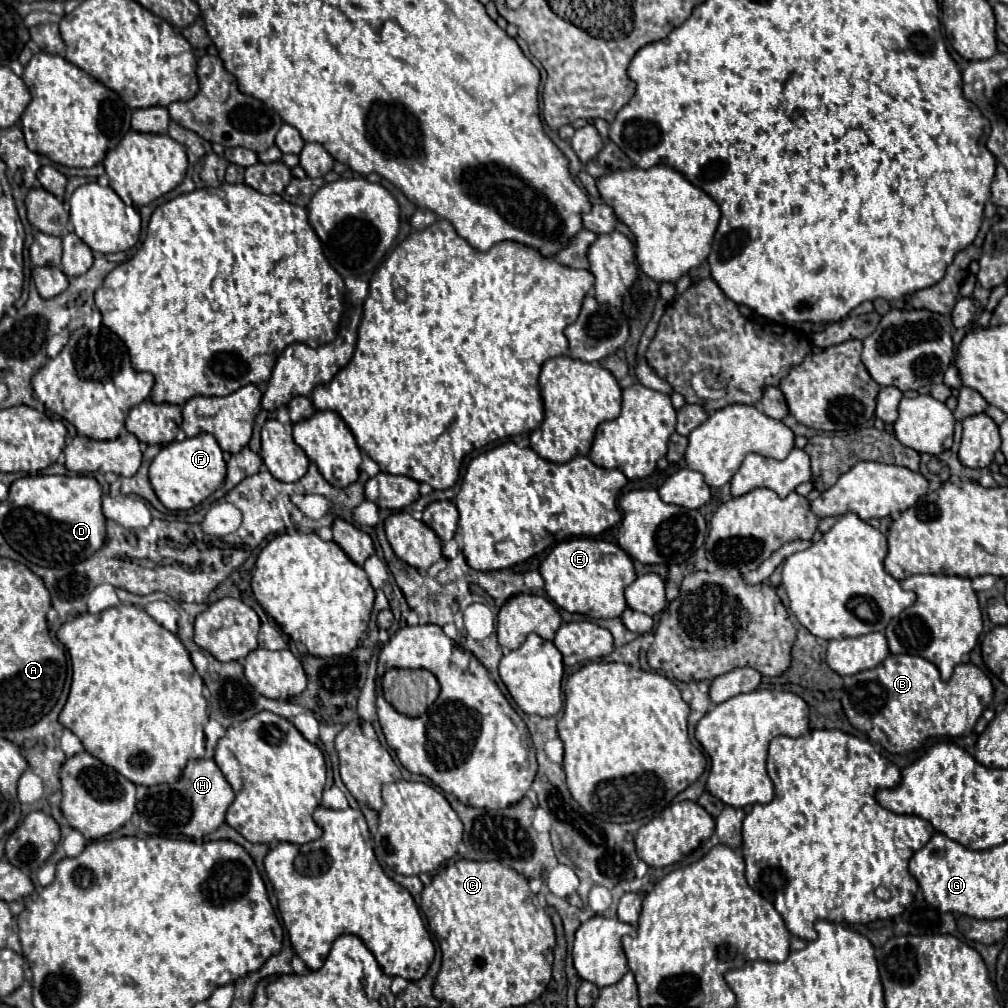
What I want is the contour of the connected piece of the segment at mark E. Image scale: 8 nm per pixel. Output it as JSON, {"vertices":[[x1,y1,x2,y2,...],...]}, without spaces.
{"vertices":[[568,539,554,545,548,557,540,565,548,597,570,613,582,613,588,617,620,617,626,609,624,589,636,579,636,571,630,555,614,543,602,539]]}

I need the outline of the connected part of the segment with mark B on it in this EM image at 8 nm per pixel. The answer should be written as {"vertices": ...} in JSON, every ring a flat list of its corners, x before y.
{"vertices":[[888,655,882,665,858,673,854,679,858,685,844,697,844,713,858,731,890,753,912,751,928,737,968,735,994,695,988,675,974,663,956,665,950,681,942,681,938,667,918,655]]}

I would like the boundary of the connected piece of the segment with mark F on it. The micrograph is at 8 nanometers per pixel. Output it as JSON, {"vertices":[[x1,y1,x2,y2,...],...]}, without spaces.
{"vertices":[[200,433,196,437,164,445,150,465,150,483,162,505,170,511,196,507,224,483,224,477,226,461,218,441,210,433]]}

